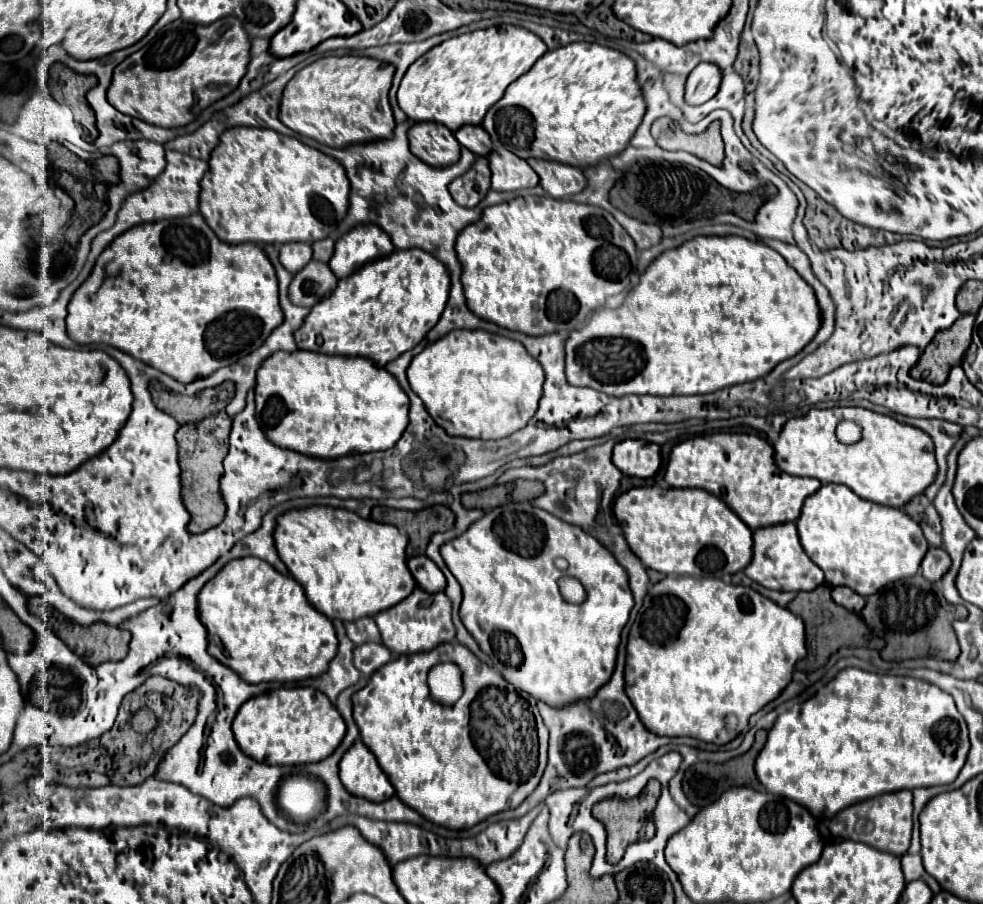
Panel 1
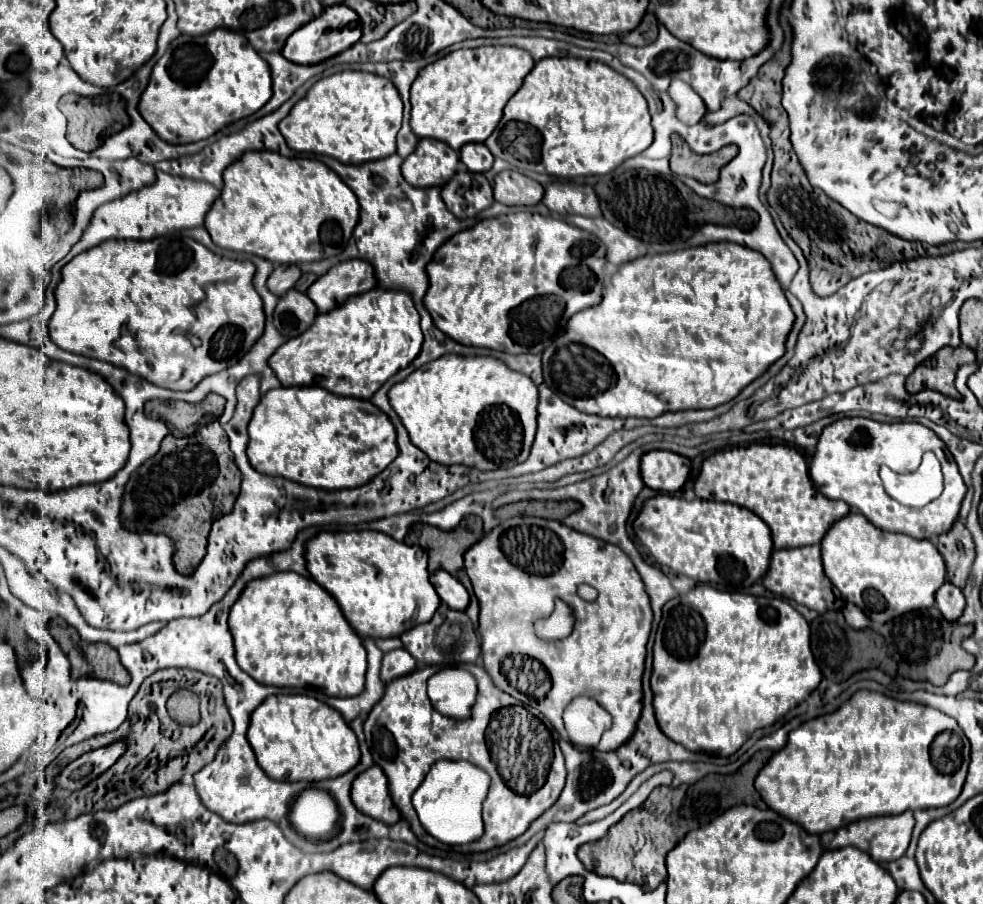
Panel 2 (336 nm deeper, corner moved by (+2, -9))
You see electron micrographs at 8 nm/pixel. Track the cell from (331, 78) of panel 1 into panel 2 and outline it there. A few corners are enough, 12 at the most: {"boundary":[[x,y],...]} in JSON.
{"boundary":[[386,77],[320,79],[280,121],[298,153],[396,153],[402,99]]}

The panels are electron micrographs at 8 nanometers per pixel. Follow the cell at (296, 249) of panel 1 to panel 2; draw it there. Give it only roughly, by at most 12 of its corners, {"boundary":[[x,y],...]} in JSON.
{"boundary":[[290,263],[276,265],[268,289],[280,297],[300,279],[302,271]]}

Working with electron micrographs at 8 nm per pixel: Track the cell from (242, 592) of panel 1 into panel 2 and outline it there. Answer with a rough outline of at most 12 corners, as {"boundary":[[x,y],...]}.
{"boundary":[[314,579],[246,583],[228,615],[262,685],[364,691],[366,651]]}

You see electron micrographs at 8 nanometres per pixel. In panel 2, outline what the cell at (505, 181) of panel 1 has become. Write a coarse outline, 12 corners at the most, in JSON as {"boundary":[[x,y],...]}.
{"boundary":[[516,171],[494,179],[494,199],[536,205],[544,187]]}

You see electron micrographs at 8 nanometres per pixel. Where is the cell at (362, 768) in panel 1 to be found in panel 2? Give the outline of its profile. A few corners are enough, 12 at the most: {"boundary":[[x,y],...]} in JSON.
{"boundary":[[378,765],[354,779],[352,803],[388,825],[400,819]]}

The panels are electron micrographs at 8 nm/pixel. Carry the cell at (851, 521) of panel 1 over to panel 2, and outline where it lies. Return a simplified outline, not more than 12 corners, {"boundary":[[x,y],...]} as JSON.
{"boundary":[[856,511],[820,547],[828,579],[874,623],[932,607],[932,541]]}

